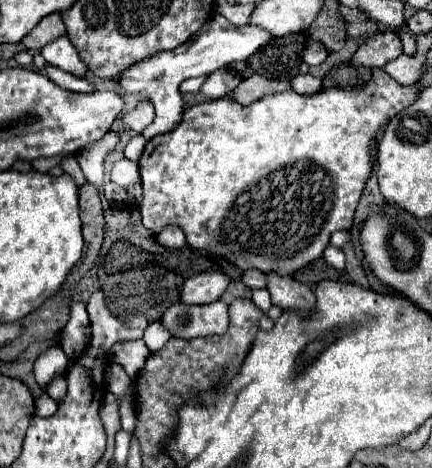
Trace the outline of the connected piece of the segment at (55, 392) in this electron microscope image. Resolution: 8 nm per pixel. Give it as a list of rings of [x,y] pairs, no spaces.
[[[66,373],[54,377],[54,379],[46,385],[46,393],[48,393],[54,401],[62,401],[62,397],[66,395]]]

